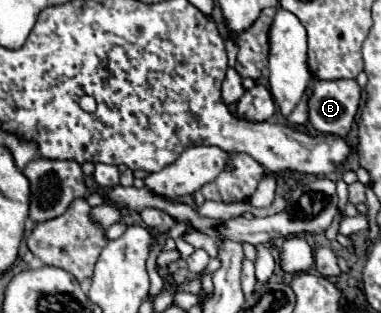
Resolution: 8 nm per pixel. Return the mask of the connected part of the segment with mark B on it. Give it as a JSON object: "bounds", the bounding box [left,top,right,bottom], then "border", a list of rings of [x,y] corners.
{"bounds":[309,80,361,138],"border":[[[315,80],[315,90],[309,98],[309,120],[319,132],[345,138],[353,126],[359,102],[361,102],[361,88],[355,80],[327,80],[327,82]]]}

